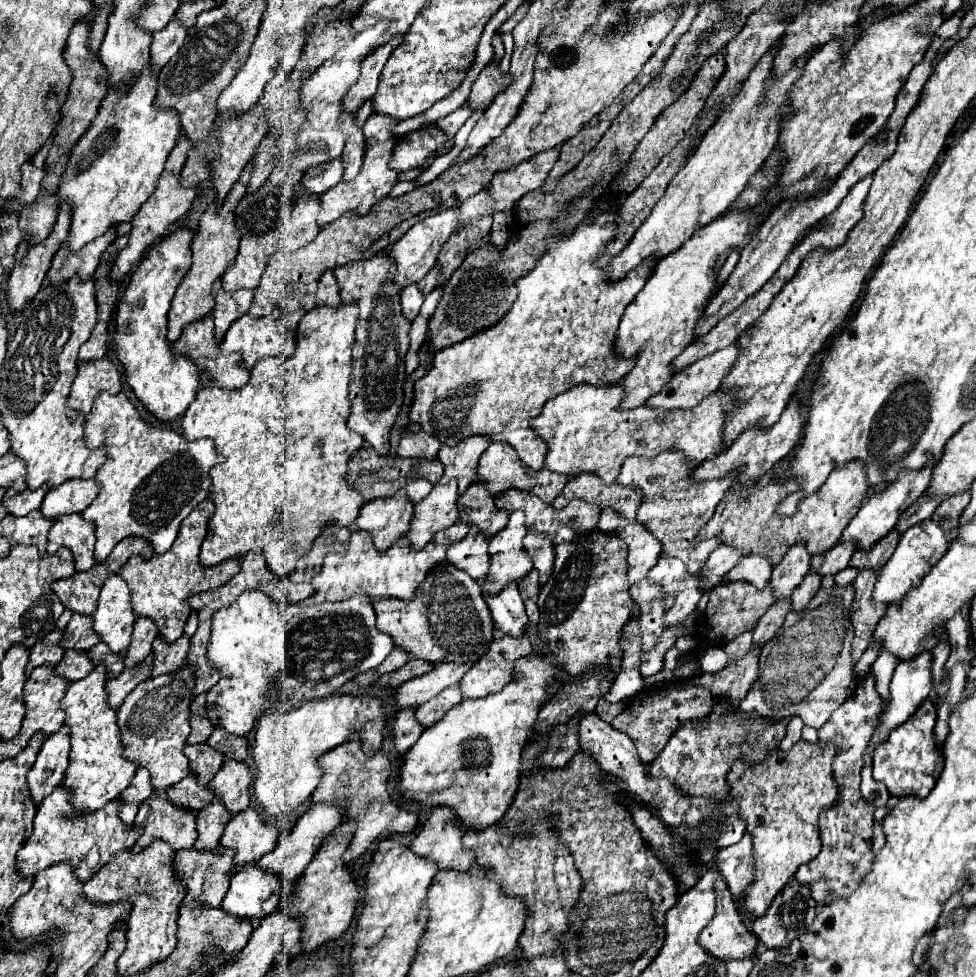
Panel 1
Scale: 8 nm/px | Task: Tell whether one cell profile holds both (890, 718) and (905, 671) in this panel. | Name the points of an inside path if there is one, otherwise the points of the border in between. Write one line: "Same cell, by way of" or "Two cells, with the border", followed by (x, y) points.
Same cell, by way of (903, 696)

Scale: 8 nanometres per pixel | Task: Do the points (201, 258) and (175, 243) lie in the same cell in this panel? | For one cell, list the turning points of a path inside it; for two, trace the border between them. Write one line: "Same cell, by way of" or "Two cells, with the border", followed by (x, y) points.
Two cells, with the border (168, 331), (169, 324), (167, 321), (172, 300), (178, 286), (184, 280), (184, 276), (186, 276), (192, 265), (191, 245), (196, 237), (197, 229)

